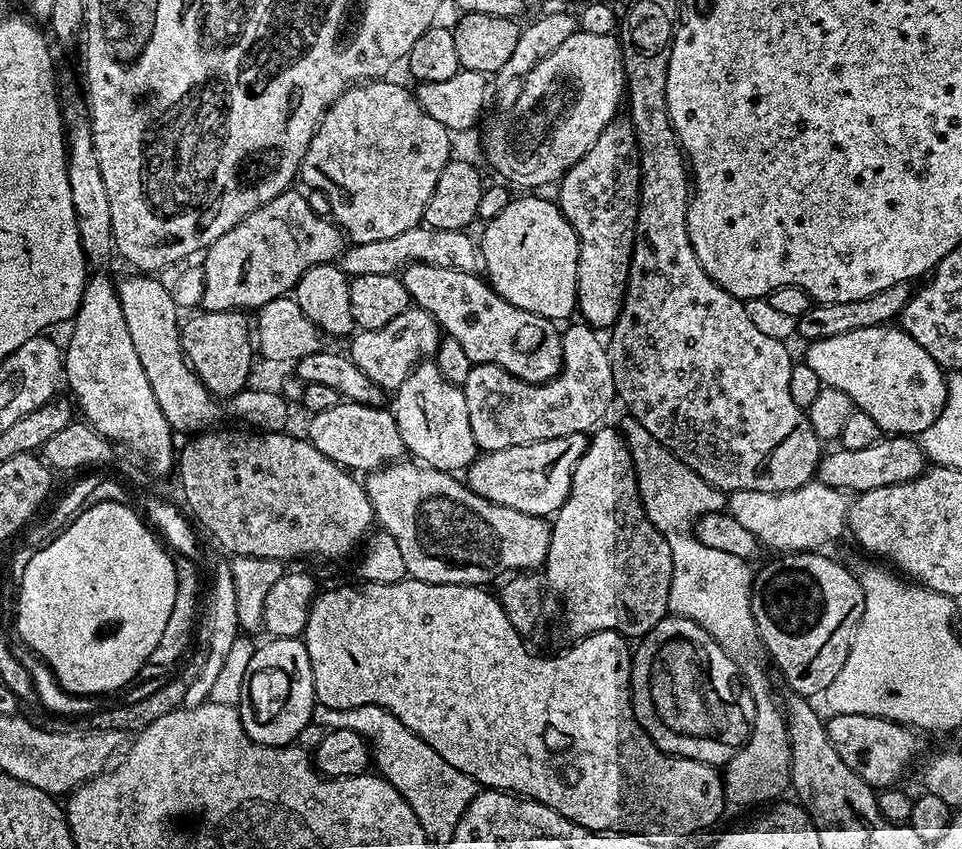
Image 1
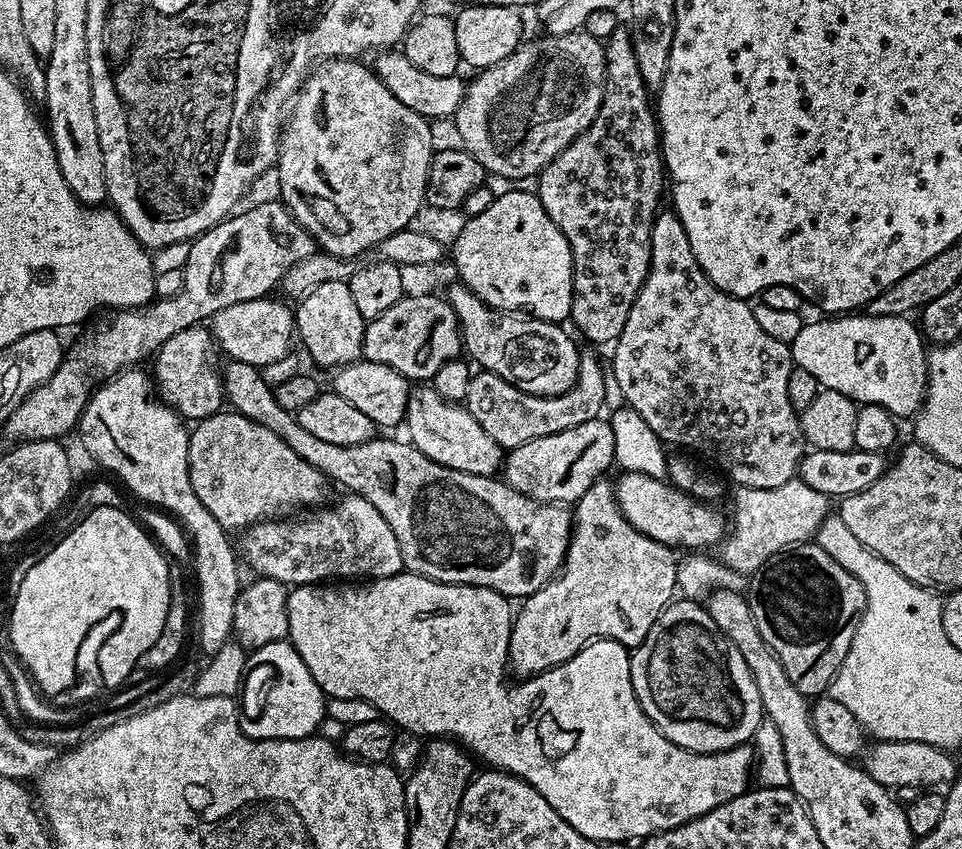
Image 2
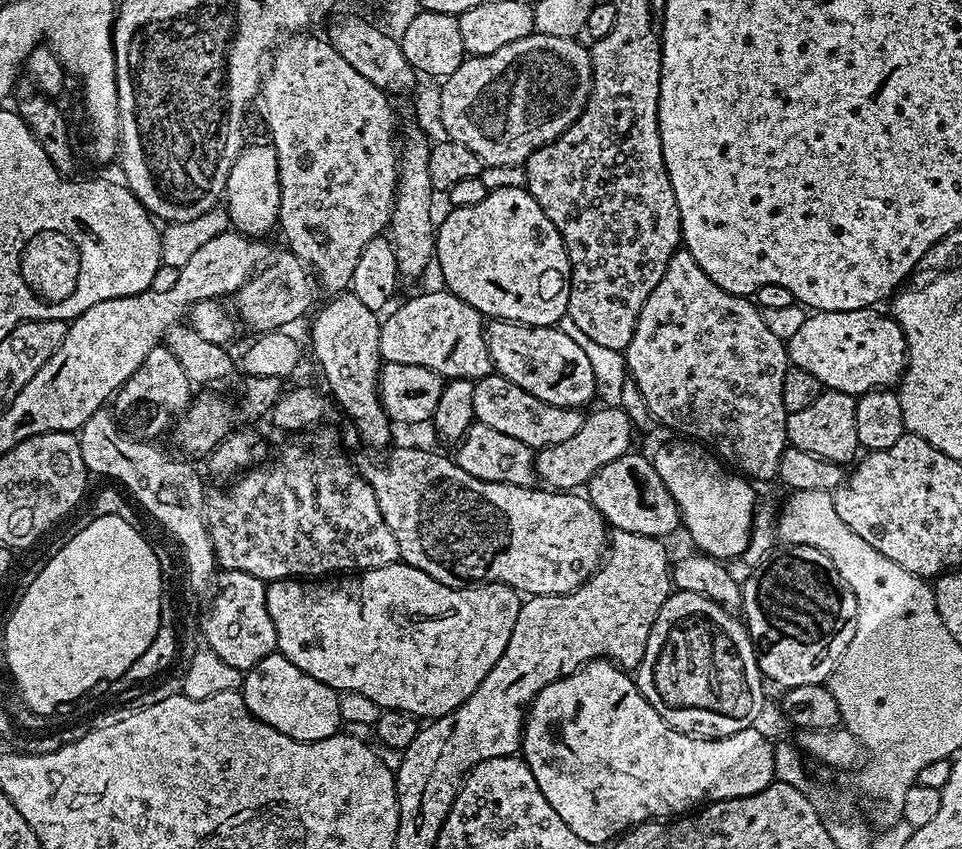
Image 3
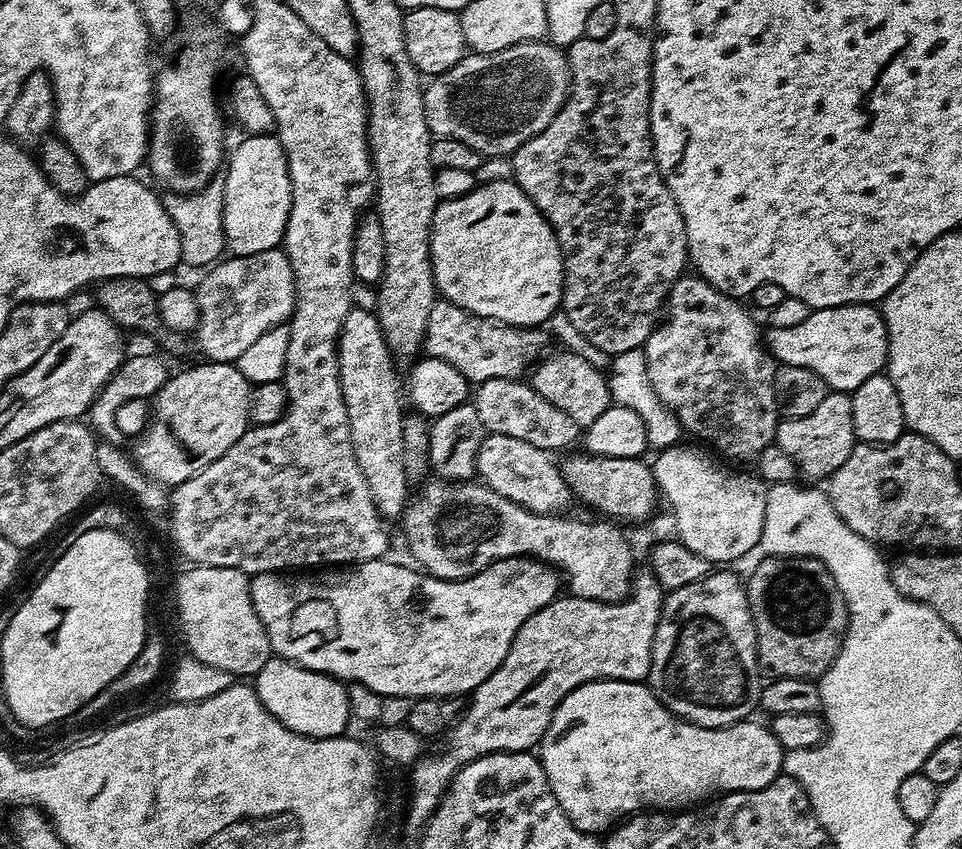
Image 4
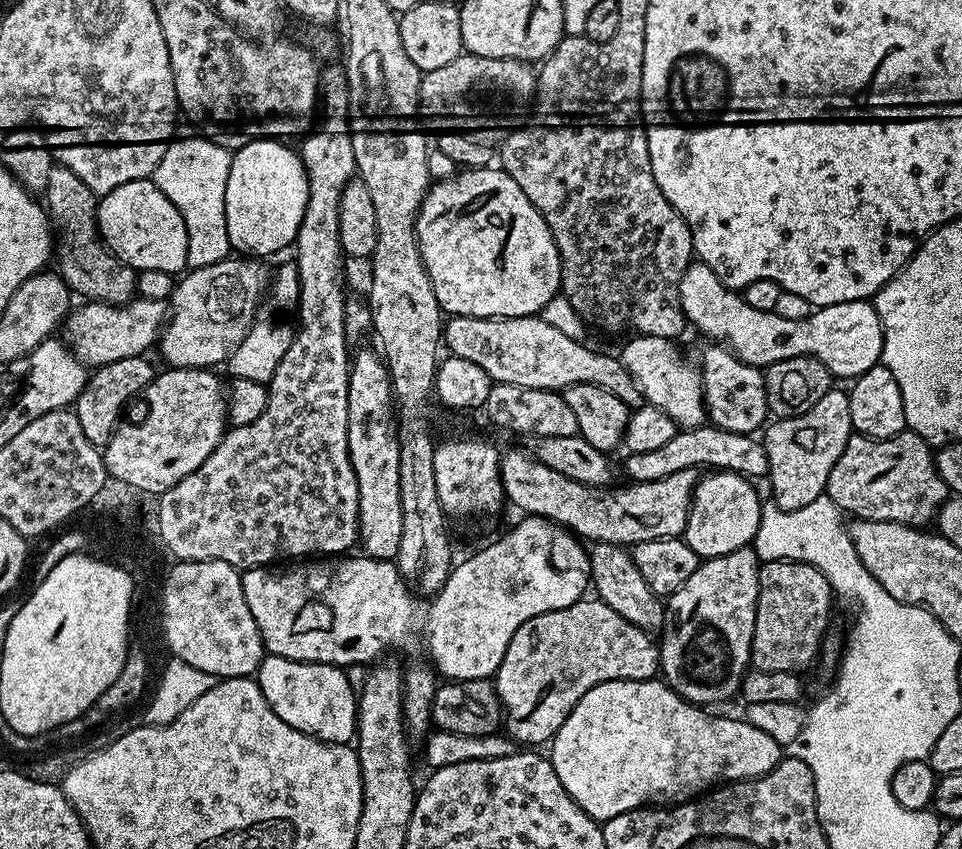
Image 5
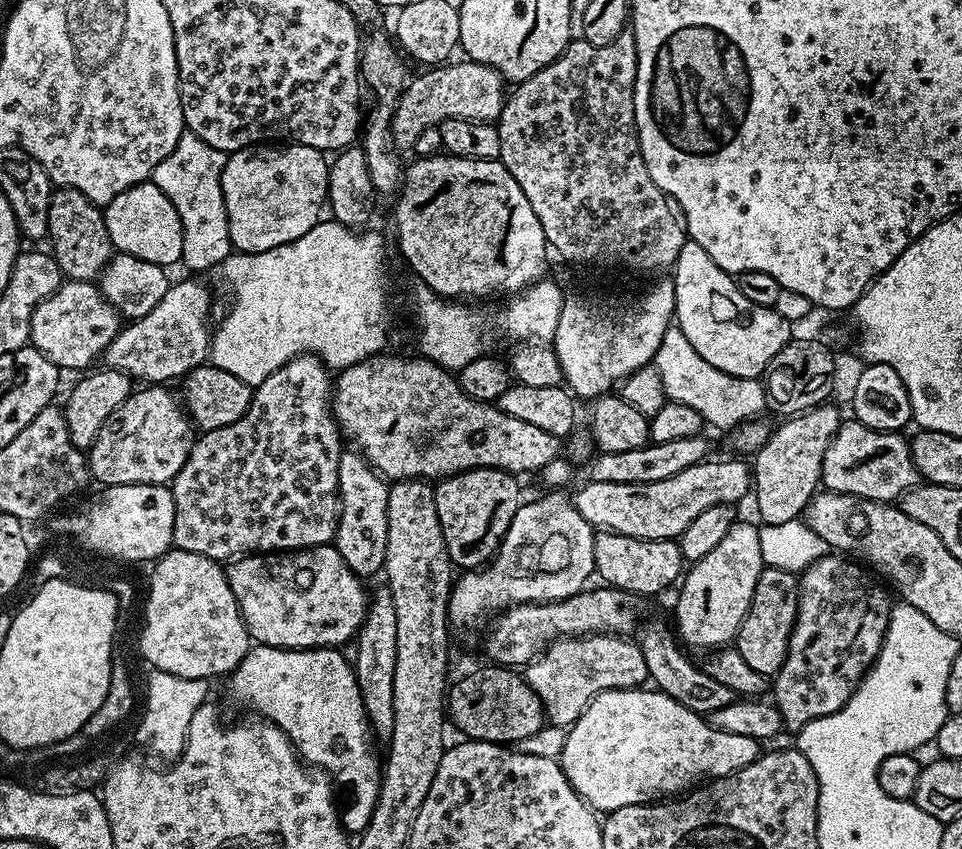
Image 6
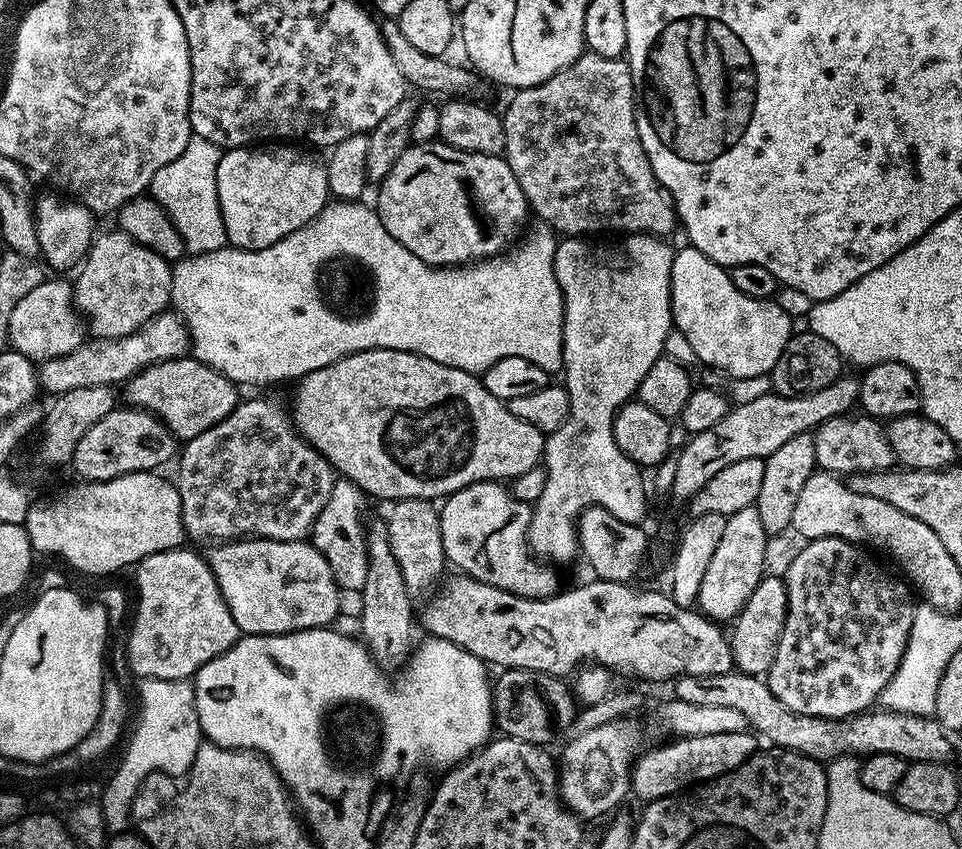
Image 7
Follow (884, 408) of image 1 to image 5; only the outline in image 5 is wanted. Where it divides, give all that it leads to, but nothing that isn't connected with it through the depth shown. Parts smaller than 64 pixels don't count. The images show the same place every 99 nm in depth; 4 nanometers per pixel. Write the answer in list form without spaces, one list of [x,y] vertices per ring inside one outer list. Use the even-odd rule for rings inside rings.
[[[693,262],[682,274],[680,301],[684,307],[685,321],[691,327],[693,324],[698,331],[705,332],[712,339],[709,341],[727,346],[742,362],[752,364],[761,370],[767,368],[769,364],[782,362],[786,358],[813,356],[818,358],[818,362],[822,362],[829,368],[833,377],[855,378],[866,374],[866,370],[870,370],[875,364],[881,363],[884,355],[884,327],[876,313],[875,303],[868,300],[855,300],[825,308],[816,308],[806,318],[793,322],[790,318],[778,318],[776,312],[754,310],[754,306],[747,304],[739,291],[728,288],[721,282],[718,274],[714,274],[714,270],[710,270],[710,266]]]

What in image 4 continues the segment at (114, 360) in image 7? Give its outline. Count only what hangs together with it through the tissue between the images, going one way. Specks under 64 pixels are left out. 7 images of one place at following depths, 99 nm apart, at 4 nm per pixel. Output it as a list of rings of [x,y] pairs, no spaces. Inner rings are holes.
[[[283,247],[262,250],[258,254],[249,256],[229,255],[219,262],[211,265],[203,273],[204,281],[195,285],[196,305],[200,320],[196,323],[194,344],[200,347],[205,361],[218,364],[231,364],[235,362],[266,330],[287,325],[294,306],[296,305],[296,283],[292,267],[288,261]]]

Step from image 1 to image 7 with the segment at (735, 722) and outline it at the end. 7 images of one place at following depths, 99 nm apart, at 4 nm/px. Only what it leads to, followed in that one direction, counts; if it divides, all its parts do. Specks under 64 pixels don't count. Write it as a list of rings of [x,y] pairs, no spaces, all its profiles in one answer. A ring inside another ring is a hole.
[[[755,506],[746,510],[738,510],[730,514],[726,522],[726,531],[714,549],[714,558],[710,558],[710,566],[706,566],[706,574],[696,595],[699,611],[713,622],[731,622],[742,610],[746,598],[758,586],[758,582],[766,575],[764,559],[768,556],[768,540],[770,534],[762,526],[762,518]]]

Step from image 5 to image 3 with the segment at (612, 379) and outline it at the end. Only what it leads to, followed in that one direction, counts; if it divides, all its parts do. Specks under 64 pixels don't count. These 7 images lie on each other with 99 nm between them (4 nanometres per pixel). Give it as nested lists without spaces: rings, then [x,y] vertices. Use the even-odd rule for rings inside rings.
[[[445,288],[414,296],[400,305],[392,314],[385,315],[380,326],[379,350],[380,357],[385,363],[426,366],[427,369],[434,370],[448,380],[475,382],[483,376],[493,375],[494,372],[488,349],[485,321],[472,306],[462,302],[460,298]]]

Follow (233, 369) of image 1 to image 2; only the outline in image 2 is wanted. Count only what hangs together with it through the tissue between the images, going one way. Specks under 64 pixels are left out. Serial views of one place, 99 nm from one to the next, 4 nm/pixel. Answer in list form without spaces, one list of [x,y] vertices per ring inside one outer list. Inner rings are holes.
[[[197,326],[182,330],[182,334],[174,334],[174,338],[166,338],[166,342],[154,357],[155,391],[159,399],[185,421],[199,422],[225,407],[224,377],[218,371],[218,364],[216,368],[215,362],[212,361],[212,355],[217,352],[211,331],[207,327]]]

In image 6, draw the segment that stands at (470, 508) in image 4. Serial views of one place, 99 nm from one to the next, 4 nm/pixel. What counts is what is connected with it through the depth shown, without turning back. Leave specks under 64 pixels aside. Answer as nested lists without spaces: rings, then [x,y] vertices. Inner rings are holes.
[[[652,620],[641,630],[640,636],[638,635],[640,649],[646,658],[648,680],[659,691],[674,698],[676,702],[682,702],[682,706],[701,714],[711,714],[722,706],[730,706],[730,702],[738,699],[736,692],[730,690],[730,686],[722,686],[722,682],[710,678],[710,674],[701,665],[699,668],[698,665],[692,664],[690,657],[684,656],[685,649],[674,639],[673,629],[669,625],[668,628],[660,620]]]

